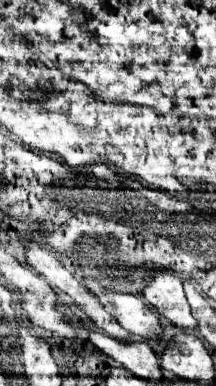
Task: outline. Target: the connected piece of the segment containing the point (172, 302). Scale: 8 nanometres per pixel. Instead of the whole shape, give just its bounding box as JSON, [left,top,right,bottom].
[145,271,197,329]

